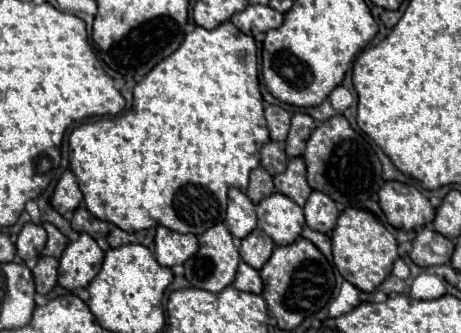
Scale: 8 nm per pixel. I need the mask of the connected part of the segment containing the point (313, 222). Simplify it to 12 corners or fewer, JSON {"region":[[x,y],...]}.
{"region":[[312,191],[304,205],[306,225],[330,233],[338,209],[328,195]]}

